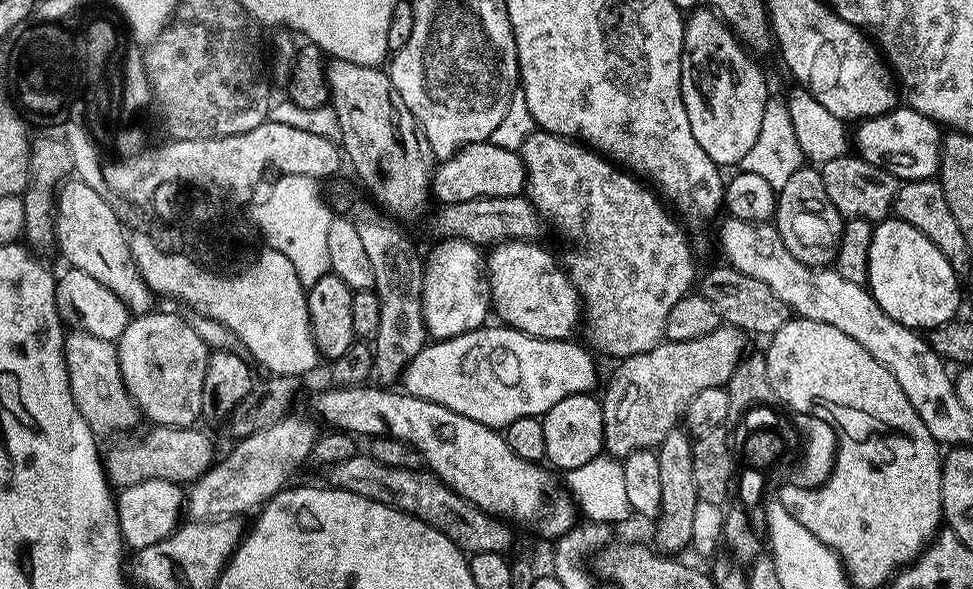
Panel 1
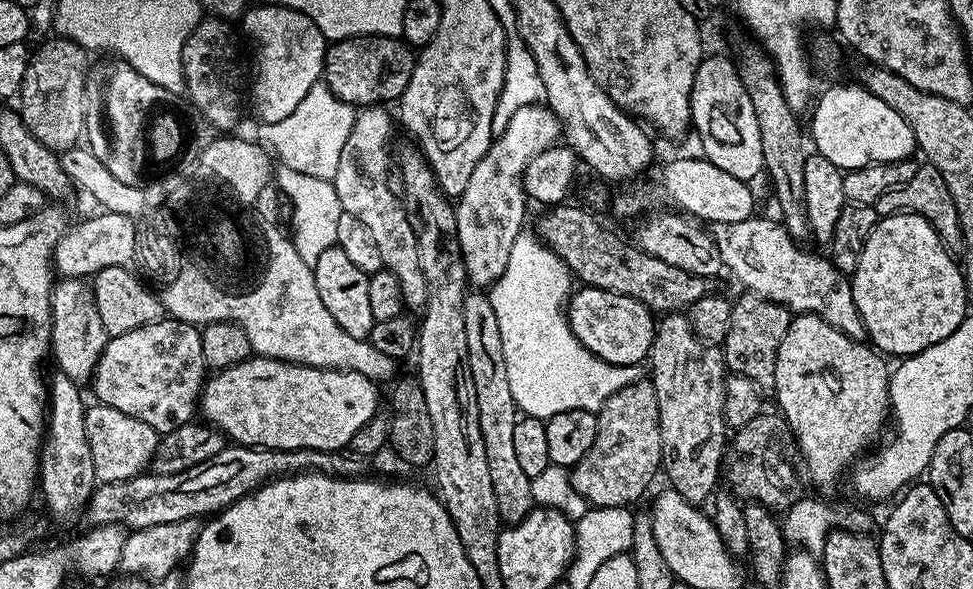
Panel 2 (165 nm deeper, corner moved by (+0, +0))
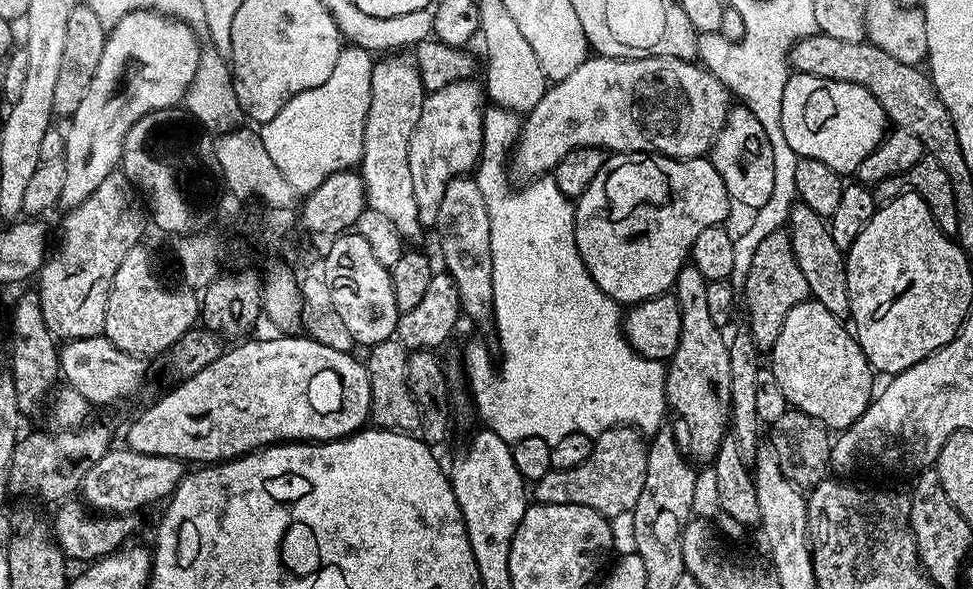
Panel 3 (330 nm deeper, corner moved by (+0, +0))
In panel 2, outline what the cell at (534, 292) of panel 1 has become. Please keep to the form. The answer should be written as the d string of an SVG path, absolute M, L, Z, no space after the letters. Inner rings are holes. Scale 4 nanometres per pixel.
M580 286L573 291L568 306L570 330L598 358L618 366L640 366L649 359L656 337L657 317L642 302L626 294L610 294L606 290Z

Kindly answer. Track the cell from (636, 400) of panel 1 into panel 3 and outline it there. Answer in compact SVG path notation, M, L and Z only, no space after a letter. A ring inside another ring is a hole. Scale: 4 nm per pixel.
M631 426L601 432L593 439L590 458L586 458L582 466L547 472L531 485L530 492L535 503L590 506L590 510L609 518L630 512L638 502L638 494L642 494L642 486L646 482L648 450L645 441L640 439L641 433Z

